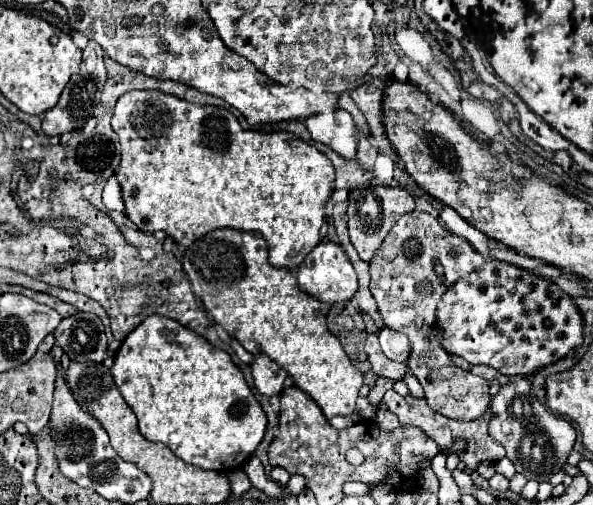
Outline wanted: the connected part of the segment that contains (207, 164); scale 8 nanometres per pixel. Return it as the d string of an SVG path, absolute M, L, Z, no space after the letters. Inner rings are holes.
M131 90L125 92L117 104L115 104L115 112L111 118L111 126L115 130L115 134L119 136L121 142L121 164L117 170L117 180L123 192L123 202L125 202L125 214L127 218L143 232L157 232L157 230L165 230L167 236L171 236L177 244L181 246L191 246L195 238L215 230L215 228L235 228L235 230L253 230L253 232L261 232L261 236L265 238L267 246L269 246L269 260L271 264L279 266L279 268L295 268L297 264L301 264L303 256L307 256L307 252L311 252L311 248L321 240L321 226L325 222L325 202L333 192L333 180L335 180L335 172L333 172L333 164L331 160L319 152L315 146L307 144L305 140L297 138L291 132L279 130L279 132L263 132L263 130L245 130L241 128L239 120L225 108L217 108L217 106L199 106L199 104L191 104L183 98L177 98L173 94L165 94L159 90Z

